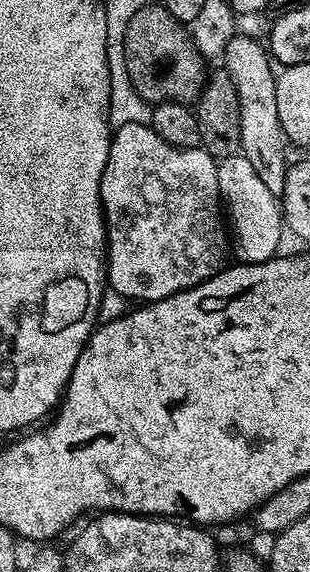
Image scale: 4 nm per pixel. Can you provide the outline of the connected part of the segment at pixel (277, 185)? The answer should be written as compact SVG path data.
M239 32L229 40L227 51L221 58L227 61L227 75L233 84L237 84L237 100L241 100L241 153L247 157L249 164L253 164L253 168L257 168L257 176L261 176L265 188L277 196L282 195L289 165L289 141L277 112L277 74L275 70L271 71L273 59L268 47Z

